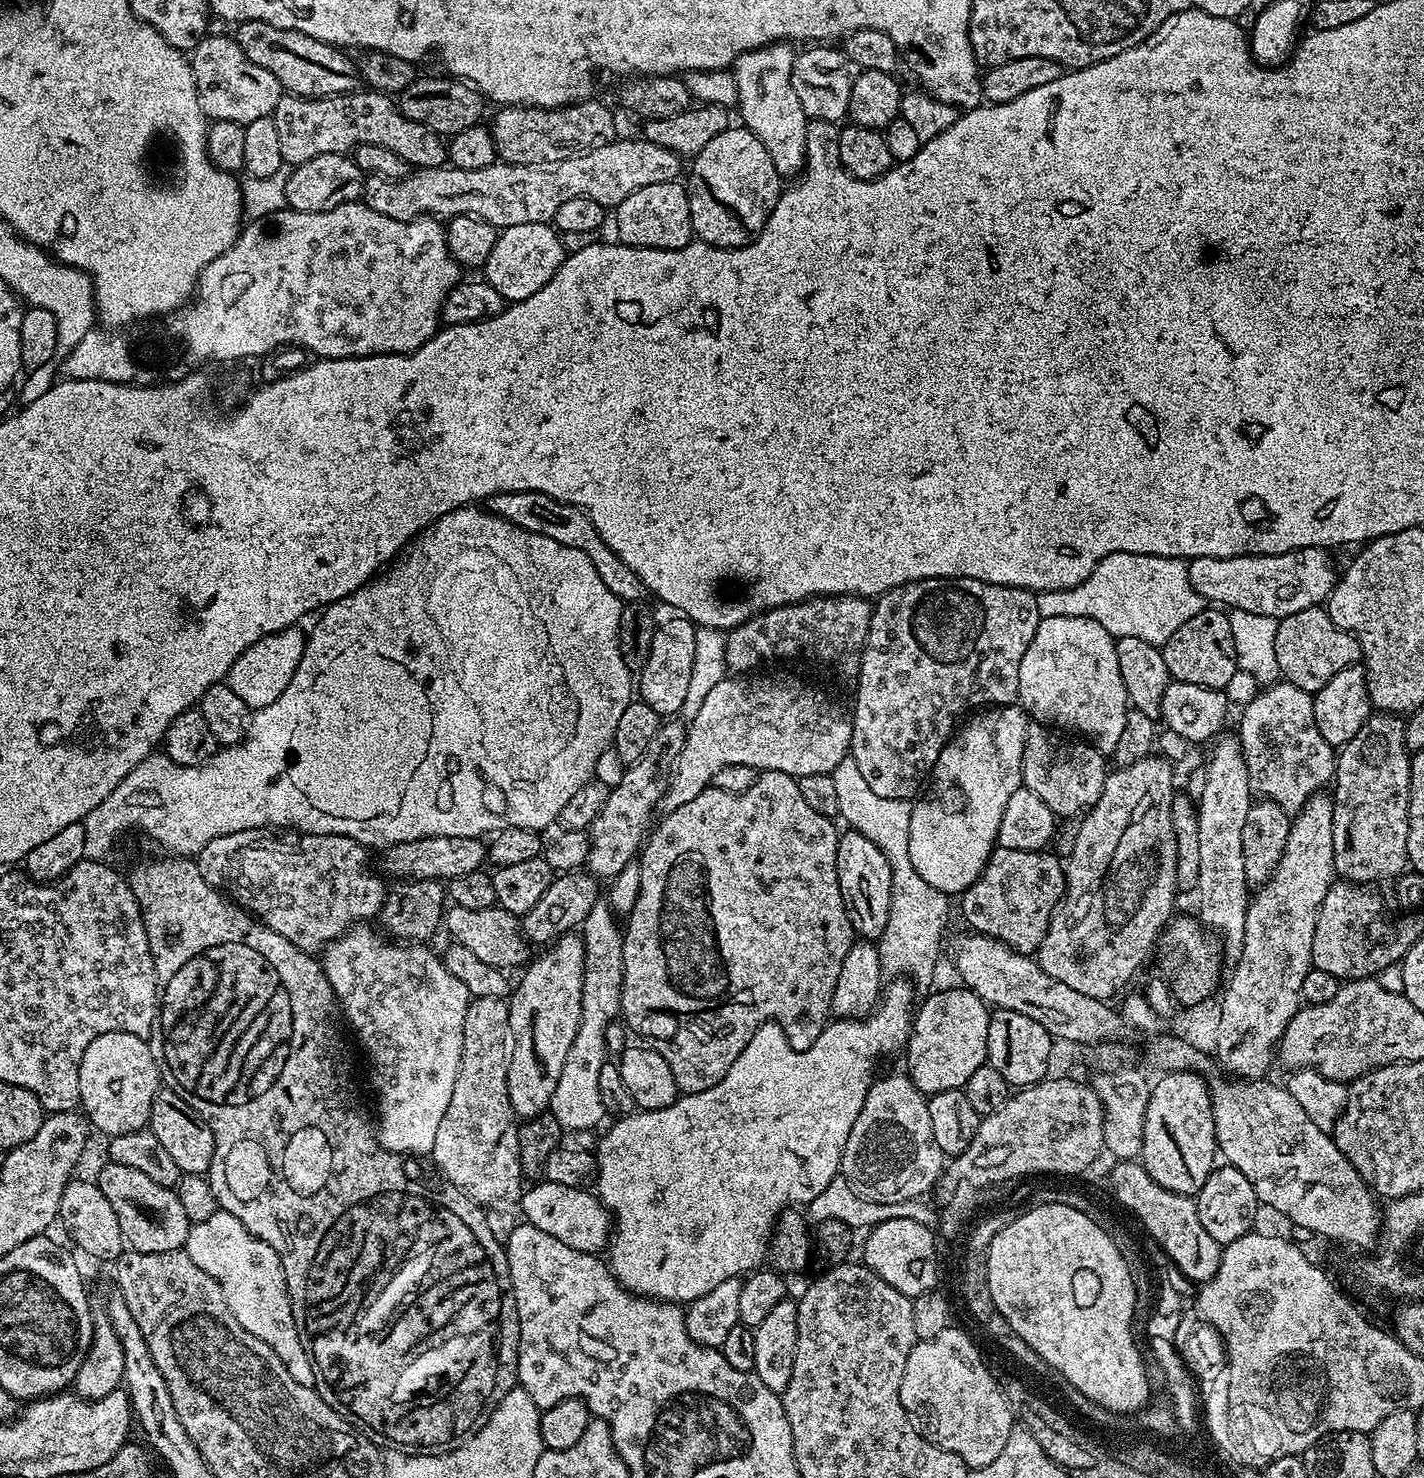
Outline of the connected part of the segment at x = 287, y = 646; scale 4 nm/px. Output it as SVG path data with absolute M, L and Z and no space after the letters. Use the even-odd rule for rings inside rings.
M299 627L284 628L281 632L271 632L258 642L254 642L247 650L237 658L234 666L227 674L226 683L228 687L246 702L250 710L265 708L274 702L290 686L294 678L294 670L298 670L298 662L302 662L304 645L306 643L305 633L300 633Z

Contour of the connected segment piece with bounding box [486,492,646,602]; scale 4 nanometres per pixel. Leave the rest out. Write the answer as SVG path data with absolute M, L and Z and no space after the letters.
M503 492L488 497L486 508L492 515L514 526L534 534L546 534L546 538L554 538L554 542L562 542L562 546L574 546L574 550L582 550L582 554L590 558L594 570L598 570L598 578L606 582L606 590L610 590L610 594L614 594L621 602L640 602L645 599L646 589L638 574L634 574L634 570L630 570L630 566L626 566L626 562L622 562L622 558L618 558L610 546L606 546L588 513L578 505L564 504L558 498L541 492Z

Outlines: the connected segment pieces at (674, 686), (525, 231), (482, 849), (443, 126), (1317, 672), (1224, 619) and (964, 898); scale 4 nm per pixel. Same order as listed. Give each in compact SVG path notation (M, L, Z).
M672 614L669 620L661 619L656 626L650 658L638 673L638 696L650 705L661 718L672 718L681 711L689 689L690 674L694 663L694 644L697 625L683 614Z
M522 222L518 226L510 226L499 233L493 249L490 250L490 256L483 264L482 276L490 286L494 286L494 290L498 290L498 294L502 294L505 302L519 302L538 294L538 290L542 290L542 286L546 286L550 278L554 278L554 274L562 266L565 255L561 233L557 232L551 223Z
M424 836L421 840L387 845L379 853L379 871L385 877L393 876L391 879L396 882L410 879L447 882L462 874L481 871L487 855L488 844L479 836Z
M421 75L412 80L410 86L406 86L398 93L398 107L406 118L422 122L422 126L434 130L442 138L451 138L462 134L462 130L470 130L470 126L481 123L480 115L484 112L486 100L475 84L463 78L443 75Z
M1320 606L1279 617L1274 655L1278 657L1280 676L1309 694L1322 690L1338 670L1346 670L1361 659L1360 644L1355 635L1339 628L1327 610Z
M1205 606L1190 622L1178 626L1162 645L1169 677L1181 684L1223 689L1237 670L1234 634L1230 634L1228 612L1216 606Z
M999 846L993 848L992 855L988 857L988 864L984 867L984 873L959 897L960 908L972 927L969 929L981 936L991 936L993 940L1000 940L1007 948L1013 948L1016 952L1035 953L1046 938L1048 918L1064 894L1064 869L1065 865L1048 850L1027 852L1006 850Z

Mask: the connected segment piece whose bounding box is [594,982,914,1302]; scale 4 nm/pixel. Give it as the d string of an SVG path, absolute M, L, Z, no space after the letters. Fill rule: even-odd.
M902 982L891 983L887 990L883 993L882 999L879 1001L878 1007L867 1018L859 1020L841 1020L839 1018L833 1019L831 1022L825 1024L822 1034L818 1034L811 1041L813 1044L809 1046L804 1052L804 1057L801 1060L792 1060L792 1048L788 1045L785 1029L777 1026L775 1023L769 1022L764 1024L761 1028L757 1029L750 1042L746 1043L746 1050L742 1050L742 1054L738 1054L738 1058L730 1066L728 1073L720 1079L716 1084L712 1084L701 1093L690 1093L688 1095L681 1095L670 1106L659 1108L658 1110L650 1110L649 1112L637 1110L630 1116L619 1117L615 1121L616 1124L604 1137L600 1140L600 1149L595 1149L594 1155L596 1157L596 1179L594 1181L595 1187L598 1189L598 1195L604 1202L604 1207L608 1209L614 1221L614 1235L610 1240L610 1249L612 1248L612 1260L610 1259L610 1267L613 1276L628 1289L629 1292L635 1292L637 1296L647 1296L653 1300L667 1300L669 1302L691 1302L696 1300L702 1294L706 1294L710 1290L714 1290L714 1286L718 1286L718 1282L726 1282L733 1278L743 1277L745 1274L751 1273L753 1270L759 1269L760 1264L765 1263L766 1253L770 1248L770 1233L773 1231L774 1225L781 1212L791 1209L793 1206L800 1206L796 1204L804 1204L804 1206L811 1205L814 1198L818 1198L818 1194L822 1194L822 1190L826 1190L826 1186L830 1186L830 1182L840 1172L840 1159L844 1153L846 1146L846 1138L850 1138L850 1130L854 1126L854 1122L858 1118L858 1114L862 1110L862 1106L866 1102L866 1094L870 1091L874 1083L874 1077L877 1075L876 1063L879 1062L883 1056L888 1056L891 1052L896 1052L905 1047L908 1042L908 1033L912 1031L912 1021L914 1019L914 1000L912 1004L912 988L908 984Z

